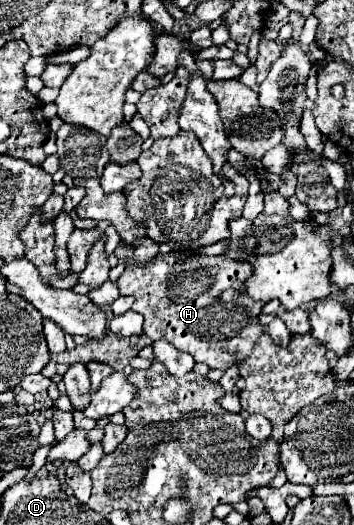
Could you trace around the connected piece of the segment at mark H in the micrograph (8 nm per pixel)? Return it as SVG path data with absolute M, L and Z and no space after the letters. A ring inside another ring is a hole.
M194 250L158 254L146 264L128 262L124 274L118 278L118 288L122 296L132 296L132 310L144 316L144 334L150 340L166 338L178 350L194 356L196 362L204 362L210 368L228 370L232 364L240 366L254 350L256 340L264 334L264 326L258 316L266 302L254 300L244 292L244 282L254 274L252 264L232 260L228 256L204 256Z

